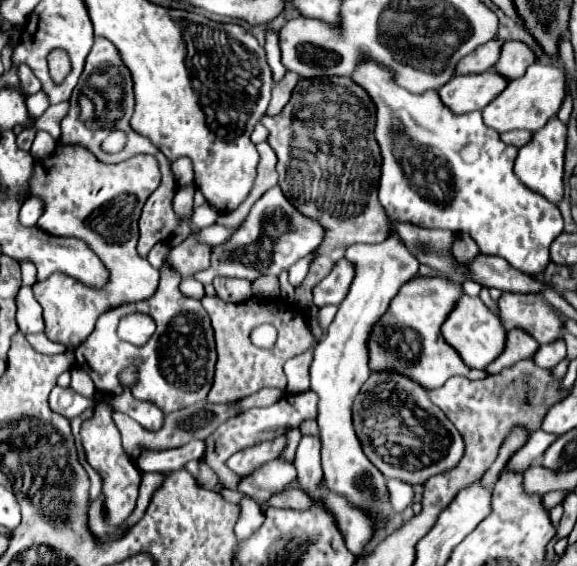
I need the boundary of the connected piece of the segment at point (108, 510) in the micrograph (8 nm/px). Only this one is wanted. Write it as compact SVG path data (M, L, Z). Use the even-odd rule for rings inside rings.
M105 400L97 402L93 416L83 420L83 448L87 462L101 476L101 496L103 496L103 520L109 526L119 526L127 520L131 510L135 508L135 500L139 494L139 468L121 448L121 436L113 422L113 406Z

